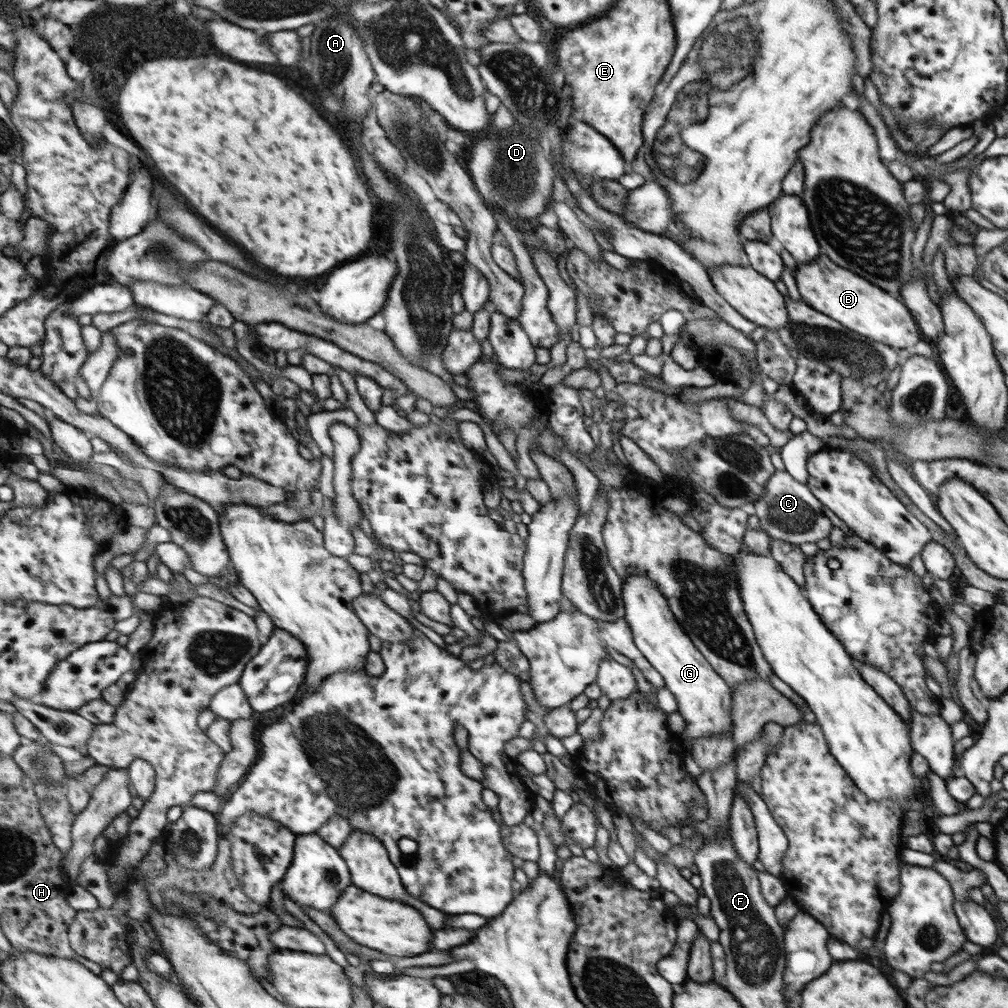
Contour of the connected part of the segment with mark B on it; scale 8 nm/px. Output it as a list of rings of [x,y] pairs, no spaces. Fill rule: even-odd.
[[[822,256],[812,264],[799,263],[794,276],[802,302],[837,320],[845,328],[894,349],[908,348],[912,351],[914,344],[920,340],[920,330],[902,302],[894,300],[890,294],[886,294],[866,278],[860,278],[858,274],[836,266],[832,260],[824,262]]]

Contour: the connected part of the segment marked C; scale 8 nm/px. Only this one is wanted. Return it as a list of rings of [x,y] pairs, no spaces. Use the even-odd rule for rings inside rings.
[[[774,470],[774,474],[768,478],[765,491],[752,506],[759,518],[759,528],[768,533],[772,540],[783,540],[798,546],[804,542],[817,544],[828,538],[833,527],[822,510],[822,503],[812,494],[808,485],[796,481],[786,470]]]

